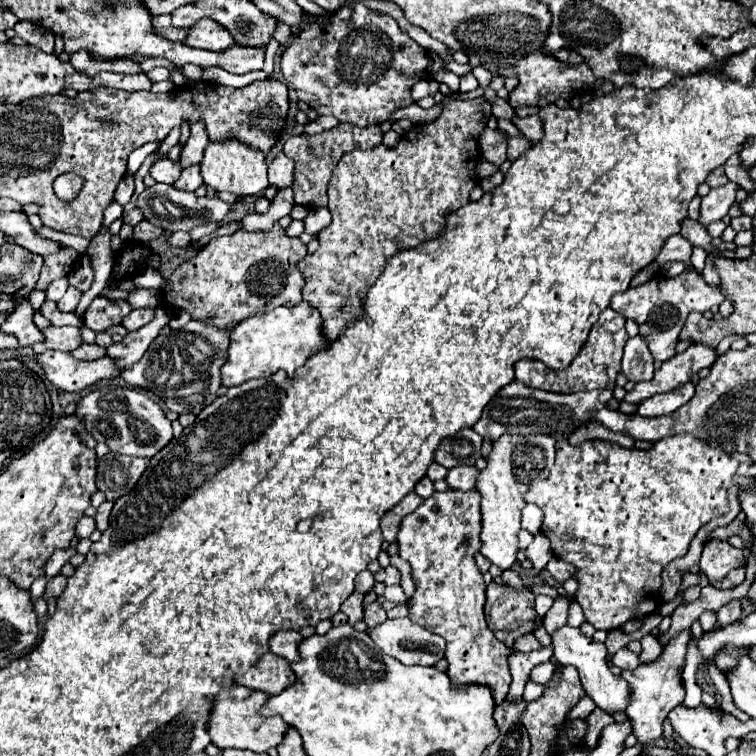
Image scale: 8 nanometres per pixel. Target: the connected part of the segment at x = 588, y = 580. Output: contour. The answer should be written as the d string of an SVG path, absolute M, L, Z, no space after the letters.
M687 434L663 438L649 450L625 450L619 444L601 440L585 442L579 448L569 444L557 448L551 474L531 486L525 500L543 510L541 530L551 540L553 554L579 570L575 598L589 624L597 630L615 630L633 618L645 618L659 610L663 568L687 554L701 526L729 510L727 490L733 486L737 466L737 460L723 450L715 450Z

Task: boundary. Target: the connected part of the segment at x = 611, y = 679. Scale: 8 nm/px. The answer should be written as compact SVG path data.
M568 625L559 628L557 632L553 632L551 638L553 638L553 654L555 654L557 662L561 662L563 666L575 666L579 670L583 690L593 698L593 702L599 708L603 708L609 714L627 710L629 698L631 698L631 688L629 688L627 680L623 680L621 676L615 676L609 670L607 660L605 660L605 656L607 656L605 644L599 644L593 638L587 638L585 634L581 634L579 628L571 628Z

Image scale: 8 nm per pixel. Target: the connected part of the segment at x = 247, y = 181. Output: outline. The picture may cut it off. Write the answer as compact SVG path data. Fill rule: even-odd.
M235 138L223 142L223 144L209 142L199 168L201 168L205 186L213 188L215 192L231 192L239 198L251 198L251 196L259 196L263 190L269 188L265 156L261 152L255 152L249 146L241 144L239 140L235 142Z

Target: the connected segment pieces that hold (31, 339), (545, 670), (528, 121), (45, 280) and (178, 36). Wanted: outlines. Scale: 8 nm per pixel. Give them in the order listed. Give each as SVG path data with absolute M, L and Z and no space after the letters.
M21 300L19 308L7 316L5 324L1 324L1 330L7 334L13 334L19 338L21 346L33 346L43 340L43 332L33 322L33 306L29 300Z
M551 661L539 664L533 668L532 672L530 673L530 679L537 683L546 685L552 678L554 669L555 664Z
M527 116L527 118L515 118L513 122L521 134L531 140L531 142L537 142L543 138L543 124L541 124L541 118L539 116Z
M65 246L63 252L57 252L57 254L51 254L51 256L43 256L45 262L43 262L43 268L41 268L41 276L39 276L37 288L45 290L53 280L69 276L71 270L77 264L77 256L79 254L73 248L69 248L69 246Z
M155 28L155 30L171 42L183 42L185 40L185 30L181 30L181 28Z

